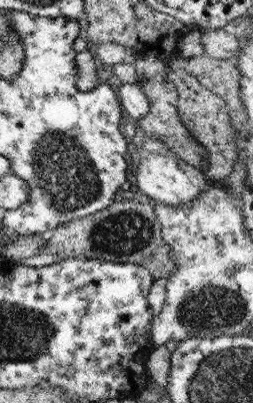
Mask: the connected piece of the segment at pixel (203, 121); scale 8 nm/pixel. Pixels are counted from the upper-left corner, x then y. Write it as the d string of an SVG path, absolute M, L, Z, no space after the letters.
M171 69L169 81L173 83L178 93L177 112L179 120L193 136L193 139L201 144L210 154L210 166L204 170L204 176L211 184L229 177L233 173L233 165L237 161L235 147L235 135L230 126L227 104L221 97L214 95L198 82L198 79L185 69Z

